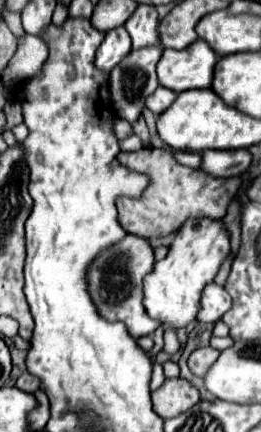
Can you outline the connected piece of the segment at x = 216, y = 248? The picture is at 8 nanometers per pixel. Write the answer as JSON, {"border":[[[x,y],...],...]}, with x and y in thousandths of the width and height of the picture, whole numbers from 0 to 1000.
{"border":[[[724,512],[724,521],[709,521],[709,530],[693,530],[693,539],[663,553],[640,595],[602,604],[548,650],[548,706],[571,734],[663,766],[709,762],[724,748],[755,743],[770,674],[824,646],[847,604],[877,590],[877,576],[877,549],[847,525],[847,512]]]}

